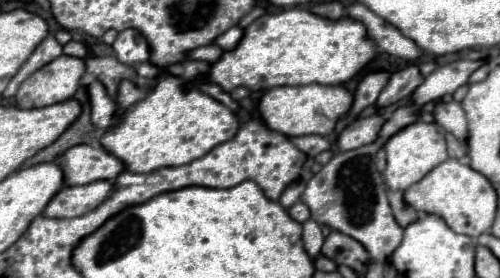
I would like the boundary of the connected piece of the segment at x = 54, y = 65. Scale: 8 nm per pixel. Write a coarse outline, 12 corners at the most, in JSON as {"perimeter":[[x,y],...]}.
{"perimeter":[[62,54],[24,80],[20,108],[42,108],[74,96],[82,58]]}

